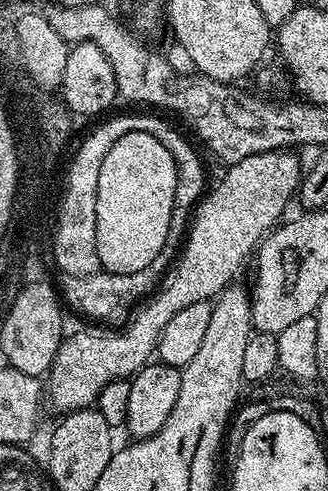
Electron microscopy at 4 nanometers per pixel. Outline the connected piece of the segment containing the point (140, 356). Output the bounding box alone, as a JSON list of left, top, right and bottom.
[46,150,302,414]

